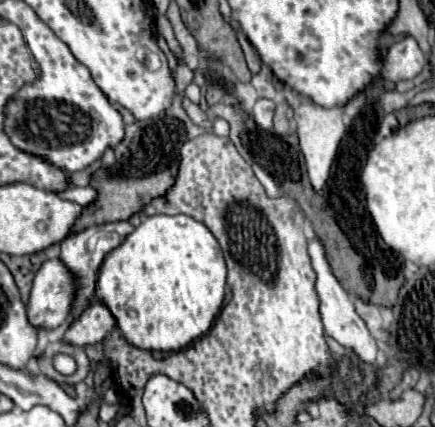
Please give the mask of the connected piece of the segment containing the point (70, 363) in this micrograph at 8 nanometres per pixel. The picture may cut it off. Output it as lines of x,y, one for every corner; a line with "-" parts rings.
56,354
54,356
54,368
64,374
64,376
70,376
76,372
76,360
68,354

